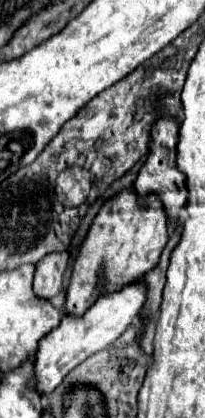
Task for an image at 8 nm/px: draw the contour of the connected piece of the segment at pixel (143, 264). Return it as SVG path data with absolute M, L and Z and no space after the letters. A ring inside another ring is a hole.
M134 189L120 191L104 201L100 213L90 225L90 231L74 257L72 279L66 291L66 311L82 315L100 293L120 289L126 283L142 279L146 271L156 267L160 251L168 241L168 217L156 193L138 195ZM144 201L144 203L142 203ZM98 273L104 273L104 285L98 291Z

